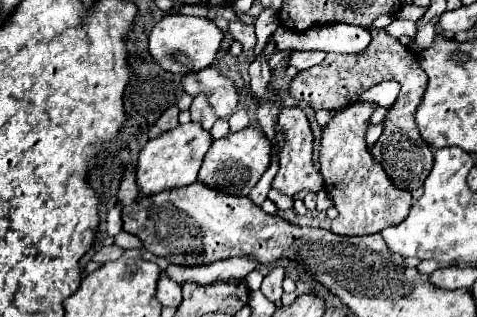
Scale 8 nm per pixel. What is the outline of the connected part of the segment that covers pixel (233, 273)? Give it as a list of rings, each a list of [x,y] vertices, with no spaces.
[[[234,257],[224,259],[218,263],[206,263],[206,267],[178,267],[168,265],[166,275],[174,279],[176,283],[194,281],[200,285],[210,285],[214,281],[226,281],[226,279],[244,279],[252,269],[256,267],[254,259],[250,257]]]

